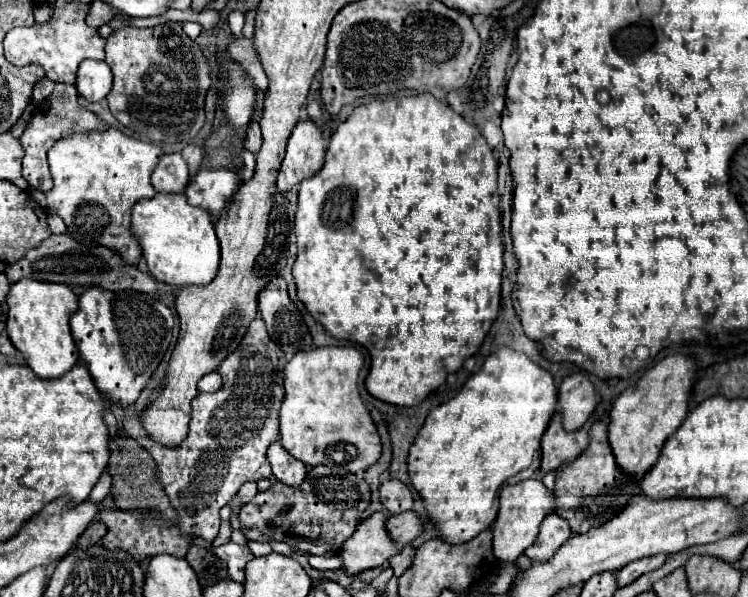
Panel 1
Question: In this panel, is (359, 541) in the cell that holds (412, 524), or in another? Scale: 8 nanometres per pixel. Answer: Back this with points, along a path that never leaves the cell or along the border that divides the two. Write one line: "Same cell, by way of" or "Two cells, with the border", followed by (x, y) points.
Two cells, with the border (389, 515), (388, 521), (386, 522), (387, 533), (392, 537), (392, 540), (398, 546), (400, 546)

